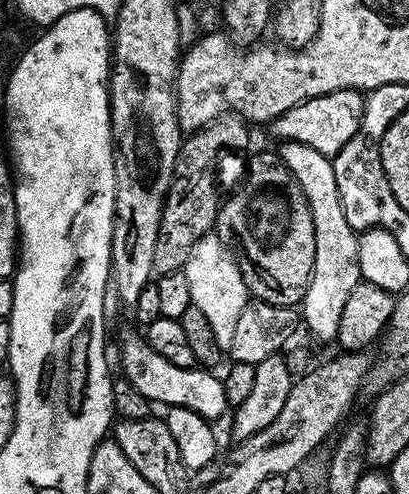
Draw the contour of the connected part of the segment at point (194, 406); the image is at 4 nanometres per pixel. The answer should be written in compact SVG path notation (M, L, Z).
M128 335L121 341L120 367L124 370L121 371L123 378L134 385L138 389L138 393L142 393L142 397L146 397L153 404L164 403L165 408L185 407L200 414L207 421L220 419L223 417L224 411L229 410L223 382L217 376L215 379L212 376L215 374L211 370L178 369L178 365L170 365L170 361L166 361L166 357L158 357L158 353L154 353L154 349L150 349L147 338L135 339L134 336Z

